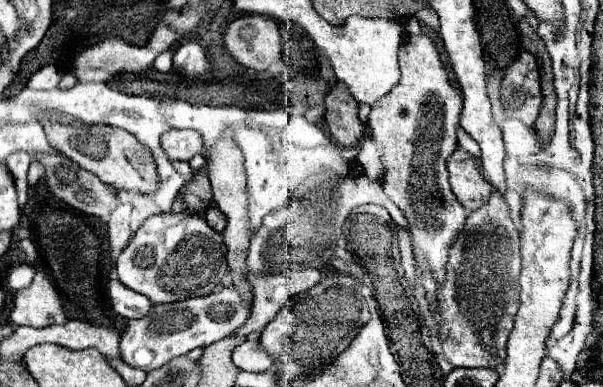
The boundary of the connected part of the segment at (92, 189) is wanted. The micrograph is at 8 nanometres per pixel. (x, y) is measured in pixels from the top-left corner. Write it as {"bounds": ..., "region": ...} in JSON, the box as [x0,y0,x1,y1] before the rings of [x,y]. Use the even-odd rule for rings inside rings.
{"bounds":[36,153,118,217],"region":[[[52,153],[52,155],[40,155],[36,159],[40,163],[44,163],[44,167],[46,167],[46,181],[48,181],[48,187],[52,189],[52,193],[58,195],[62,201],[66,201],[70,207],[74,207],[86,215],[104,217],[118,205],[118,191],[114,187],[102,183],[94,173],[84,171],[82,167],[78,167],[74,161],[66,159],[64,155]]]}

